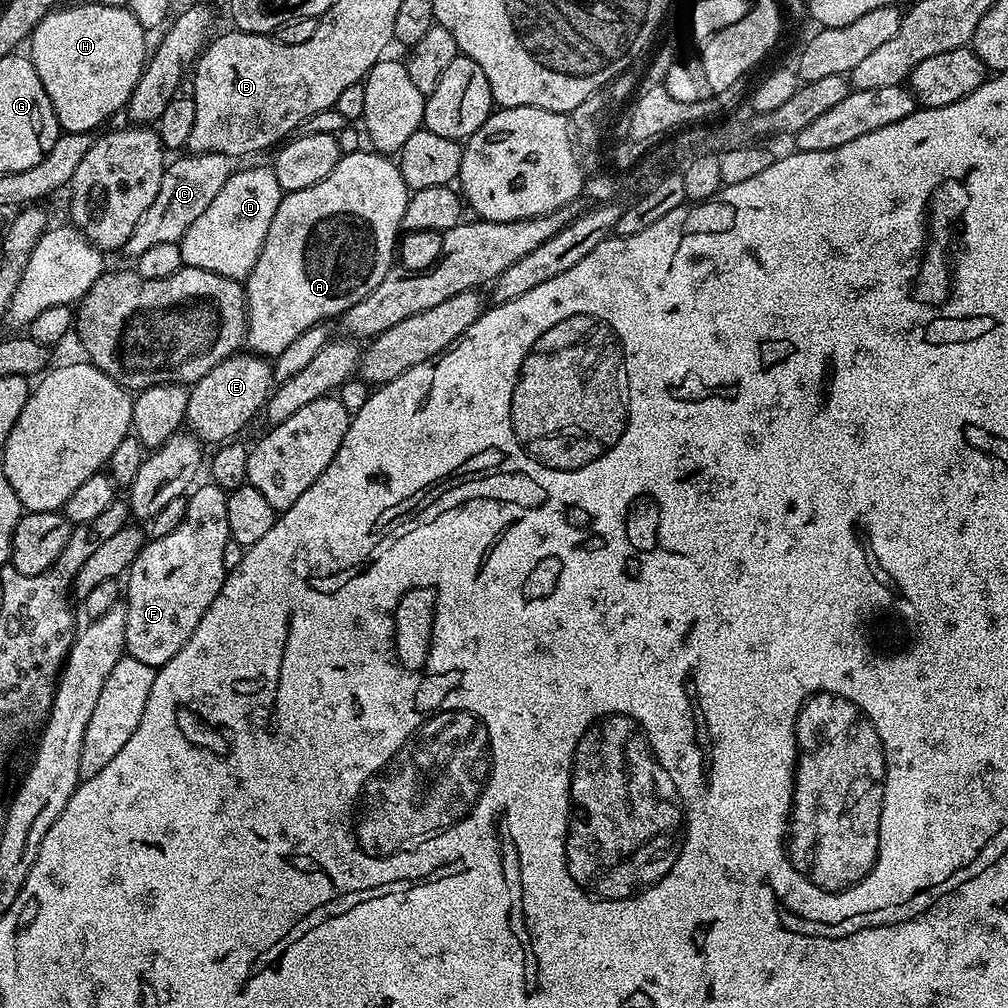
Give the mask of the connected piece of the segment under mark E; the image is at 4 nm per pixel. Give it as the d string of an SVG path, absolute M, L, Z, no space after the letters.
M233 354L218 362L201 380L191 385L186 406L187 431L205 445L219 446L229 438L236 438L251 422L252 416L261 415L274 388L272 365L263 356Z

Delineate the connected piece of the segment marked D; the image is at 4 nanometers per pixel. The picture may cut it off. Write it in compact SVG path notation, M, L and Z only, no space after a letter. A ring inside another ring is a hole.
M271 167L233 171L210 206L191 223L179 240L184 264L243 281L250 274L266 242L266 234L270 230L270 222L274 222L274 210L278 210L281 195L278 178Z

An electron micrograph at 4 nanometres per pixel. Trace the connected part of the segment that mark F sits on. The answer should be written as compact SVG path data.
M205 482L201 488L193 487L186 510L179 517L180 521L169 532L162 533L157 540L149 539L129 566L126 587L122 592L126 606L126 652L138 662L146 662L146 666L155 669L170 662L170 658L174 658L174 654L178 654L178 650L182 650L182 646L190 642L190 634L198 630L202 614L206 614L210 602L218 598L218 590L222 590L226 575L222 553L230 539L230 522L226 522L227 501L228 493L217 484Z

